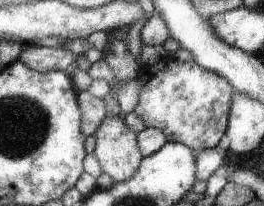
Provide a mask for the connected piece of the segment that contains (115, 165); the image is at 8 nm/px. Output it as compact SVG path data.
M117 115L105 118L95 135L95 156L114 182L126 181L138 173L145 156L138 143L138 134L123 118Z

